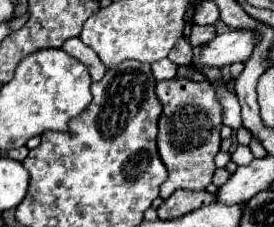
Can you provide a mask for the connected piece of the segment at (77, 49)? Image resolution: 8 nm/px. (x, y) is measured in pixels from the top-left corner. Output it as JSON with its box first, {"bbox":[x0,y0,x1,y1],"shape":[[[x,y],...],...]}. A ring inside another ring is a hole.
{"bbox":[62,38,106,82],"shape":[[[70,38],[70,40],[66,40],[66,42],[62,44],[62,50],[68,52],[70,56],[78,58],[82,64],[86,64],[94,82],[102,80],[106,68],[102,66],[100,58],[98,58],[98,56],[96,56],[96,54],[94,54],[94,52],[92,52],[92,50],[90,50],[90,48],[80,40],[80,38]]]}

